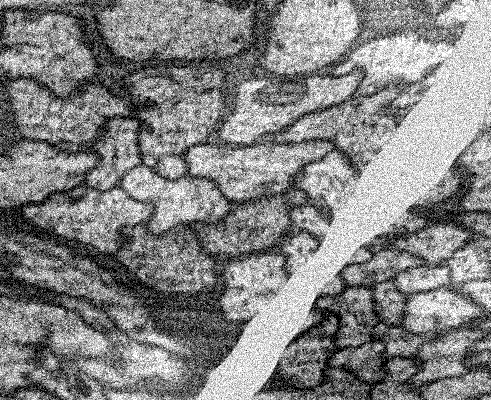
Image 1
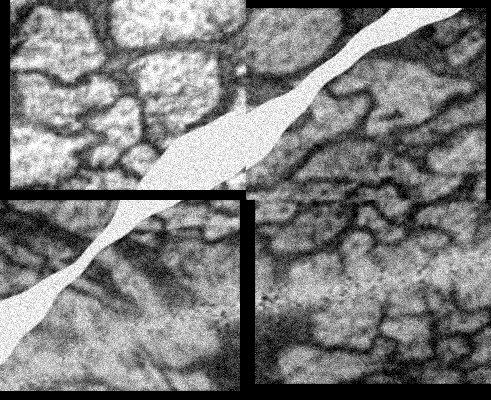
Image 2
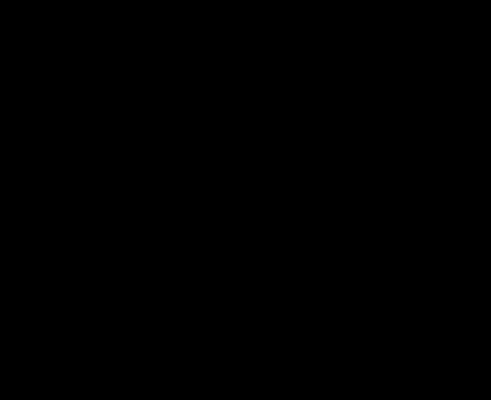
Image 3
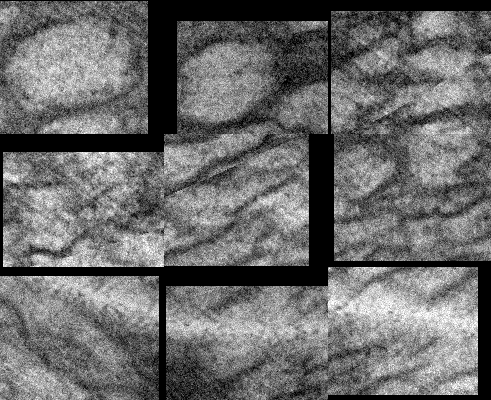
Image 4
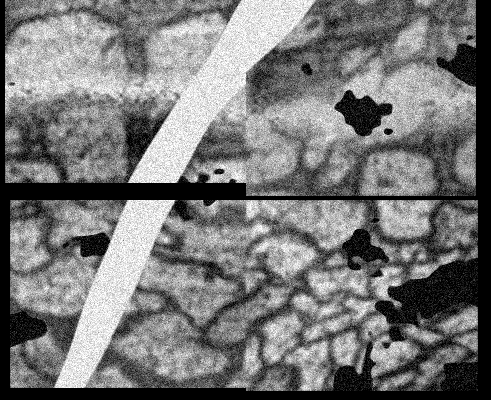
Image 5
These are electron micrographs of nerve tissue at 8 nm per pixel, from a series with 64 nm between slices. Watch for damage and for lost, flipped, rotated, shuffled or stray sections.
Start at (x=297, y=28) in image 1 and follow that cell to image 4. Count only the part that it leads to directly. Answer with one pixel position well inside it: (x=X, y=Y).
(x=223, y=83)

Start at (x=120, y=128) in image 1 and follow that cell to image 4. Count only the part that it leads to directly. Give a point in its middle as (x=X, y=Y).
(x=48, y=213)

